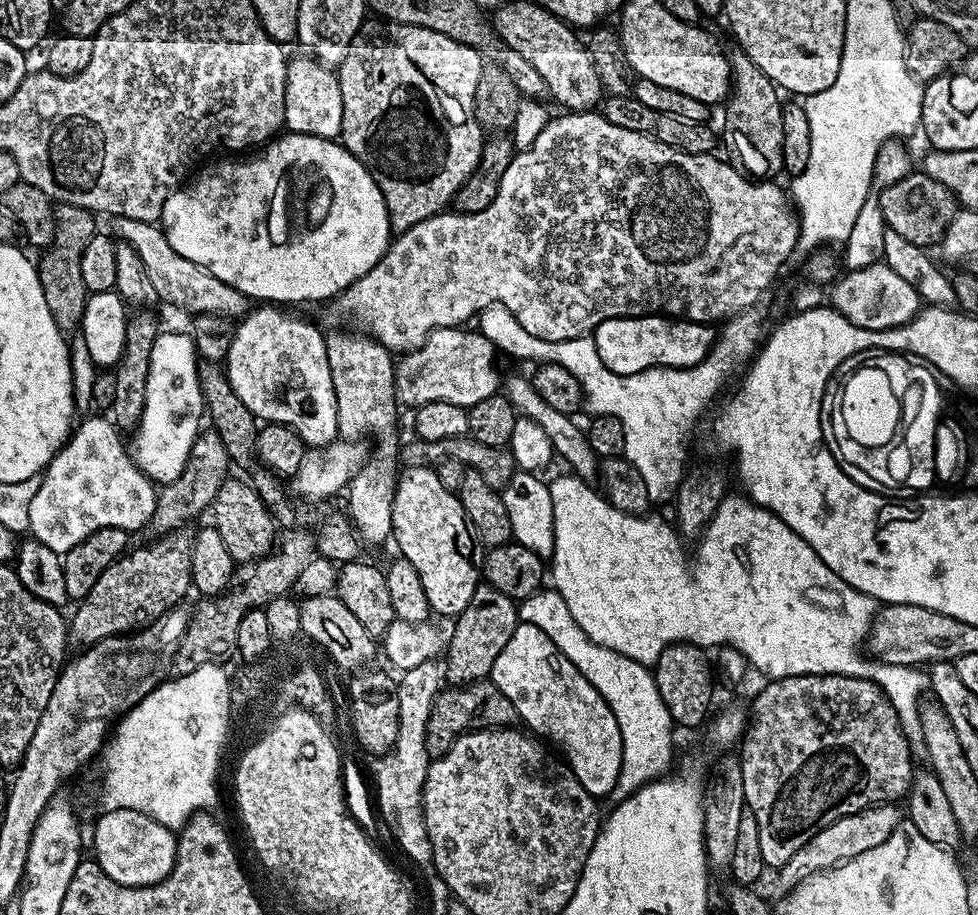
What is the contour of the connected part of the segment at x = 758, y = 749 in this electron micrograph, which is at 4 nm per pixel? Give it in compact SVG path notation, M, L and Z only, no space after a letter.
M787 676L781 680L769 679L768 684L752 700L752 712L750 708L750 723L742 737L739 745L738 759L740 762L740 773L742 774L742 786L744 787L744 802L747 811L758 816L758 843L762 845L762 858L769 869L779 870L818 830L826 830L830 822L838 822L846 814L858 814L858 810L866 810L875 804L887 804L896 802L907 797L912 787L913 745L904 734L904 728L891 702L884 697L883 688L870 680L863 680L857 676Z

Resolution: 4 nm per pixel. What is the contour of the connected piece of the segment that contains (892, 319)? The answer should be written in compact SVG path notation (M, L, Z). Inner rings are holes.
M883 261L849 269L831 285L831 307L852 325L881 332L908 324L920 311L922 301L917 291Z

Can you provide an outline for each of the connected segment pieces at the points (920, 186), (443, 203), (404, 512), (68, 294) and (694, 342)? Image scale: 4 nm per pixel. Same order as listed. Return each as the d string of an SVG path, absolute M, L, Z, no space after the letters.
M922 170L909 172L906 178L894 182L894 186L883 189L879 197L887 231L902 234L906 242L921 246L935 245L942 239L958 211L958 201L949 188L934 182Z
M365 22L360 27L360 35L353 40L350 50L346 50L346 58L342 58L338 66L342 90L342 130L338 140L347 152L354 154L354 158L362 162L362 166L366 166L378 190L382 190L388 207L388 221L392 223L393 233L399 234L410 230L410 226L418 226L418 222L426 222L426 218L438 216L445 211L451 205L454 194L462 186L462 182L466 182L466 178L470 178L470 174L474 174L474 170L480 164L486 133L474 114L474 90L478 90L478 74L482 74L485 62L475 49L463 45L462 42L456 42L446 34L435 33L434 30L423 29L422 26L391 22L378 23L380 24Z
M408 466L399 473L396 482L396 493L394 494L394 506L392 507L392 540L394 544L400 547L399 555L410 562L410 566L414 566L414 570L418 570L418 578L422 578L422 590L426 590L426 598L430 598L430 606L433 613L438 617L449 616L455 618L459 616L462 610L466 610L466 606L472 603L472 595L477 584L482 580L482 556L481 553L476 553L478 549L478 537L472 530L472 524L468 520L466 510L462 506L459 495L457 493L446 490L442 483L438 480L438 474L435 467L432 466Z
M56 204L56 225L54 242L43 249L41 260L38 260L38 271L42 282L42 294L46 294L46 306L60 328L61 333L72 334L79 329L80 319L84 317L84 307L89 298L86 282L82 282L82 254L90 238L98 235L97 217L87 212L82 206Z
M653 314L615 316L613 320L604 320L596 327L594 339L598 355L605 366L614 374L630 375L651 368L694 367L706 358L717 335L717 329L712 324Z

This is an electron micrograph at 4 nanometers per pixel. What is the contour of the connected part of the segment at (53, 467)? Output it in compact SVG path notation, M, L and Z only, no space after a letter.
M92 414L81 420L84 421L75 425L64 447L52 457L47 468L43 469L41 488L29 508L31 535L38 542L50 546L50 550L61 554L78 546L78 542L82 542L99 528L120 528L123 532L135 533L135 528L144 528L150 524L156 506L157 485L132 460L125 441L124 444L120 441L121 433L111 419Z

